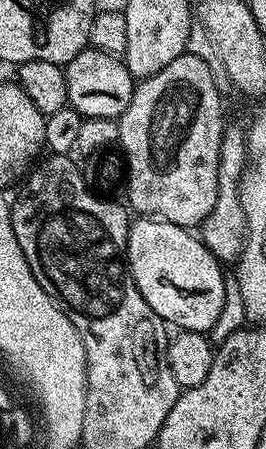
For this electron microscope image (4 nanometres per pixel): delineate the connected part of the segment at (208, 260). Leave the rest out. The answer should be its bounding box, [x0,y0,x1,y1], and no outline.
[128,218,225,333]

